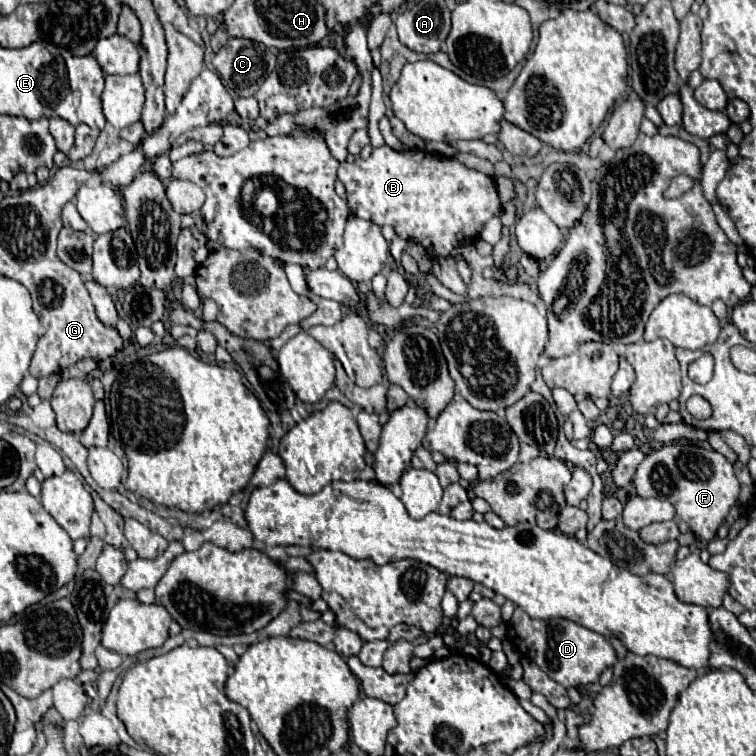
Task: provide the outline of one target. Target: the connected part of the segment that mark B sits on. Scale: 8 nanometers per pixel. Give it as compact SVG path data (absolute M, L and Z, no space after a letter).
M381 146L375 148L367 160L357 158L355 162L343 162L339 166L339 180L345 184L349 208L357 218L381 226L389 224L403 240L419 240L431 258L449 256L455 246L471 244L483 224L501 212L501 202L489 176L465 168L455 158L437 158L427 152L395 152L389 146Z

